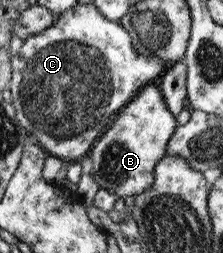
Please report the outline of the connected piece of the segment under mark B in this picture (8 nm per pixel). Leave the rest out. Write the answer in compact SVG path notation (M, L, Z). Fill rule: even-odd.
M154 82L144 86L138 95L132 98L123 113L112 124L112 129L105 131L103 138L92 147L91 155L94 177L99 189L106 189L117 197L142 194L155 183L155 167L166 155L166 143L171 142L176 127L174 113L168 111L165 97Z

